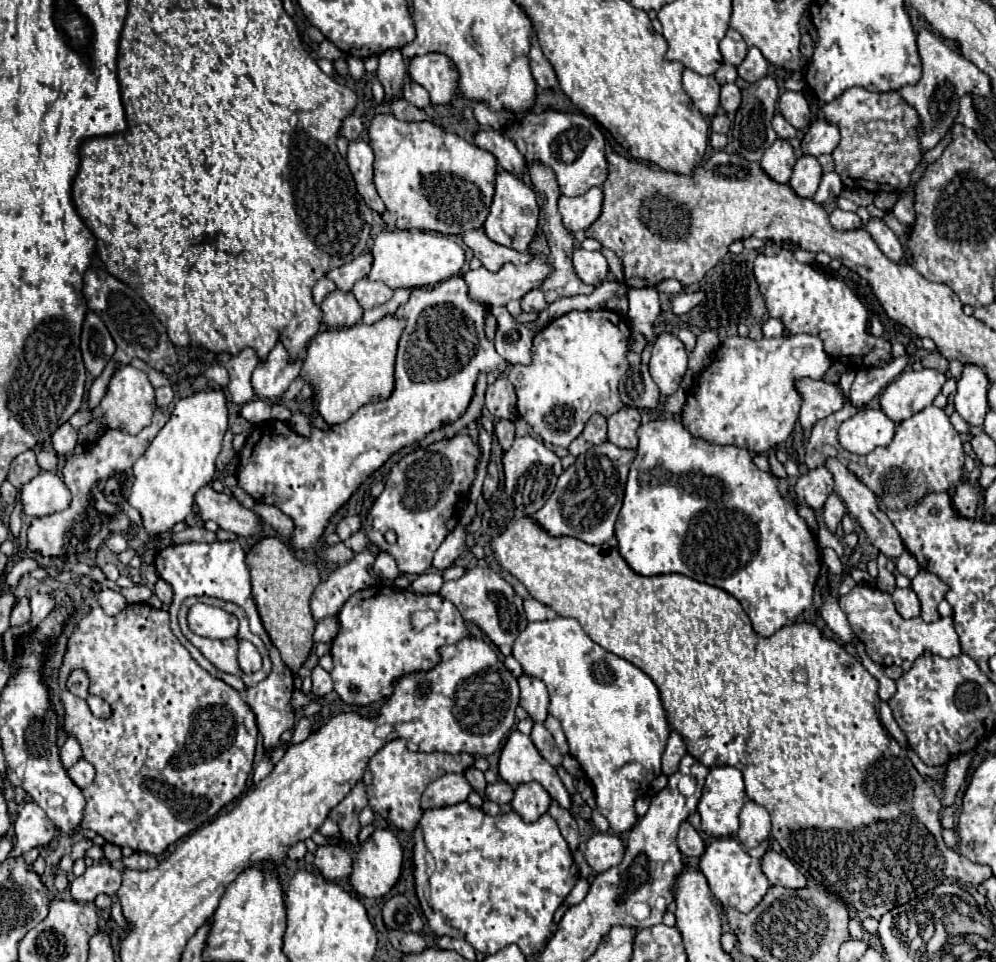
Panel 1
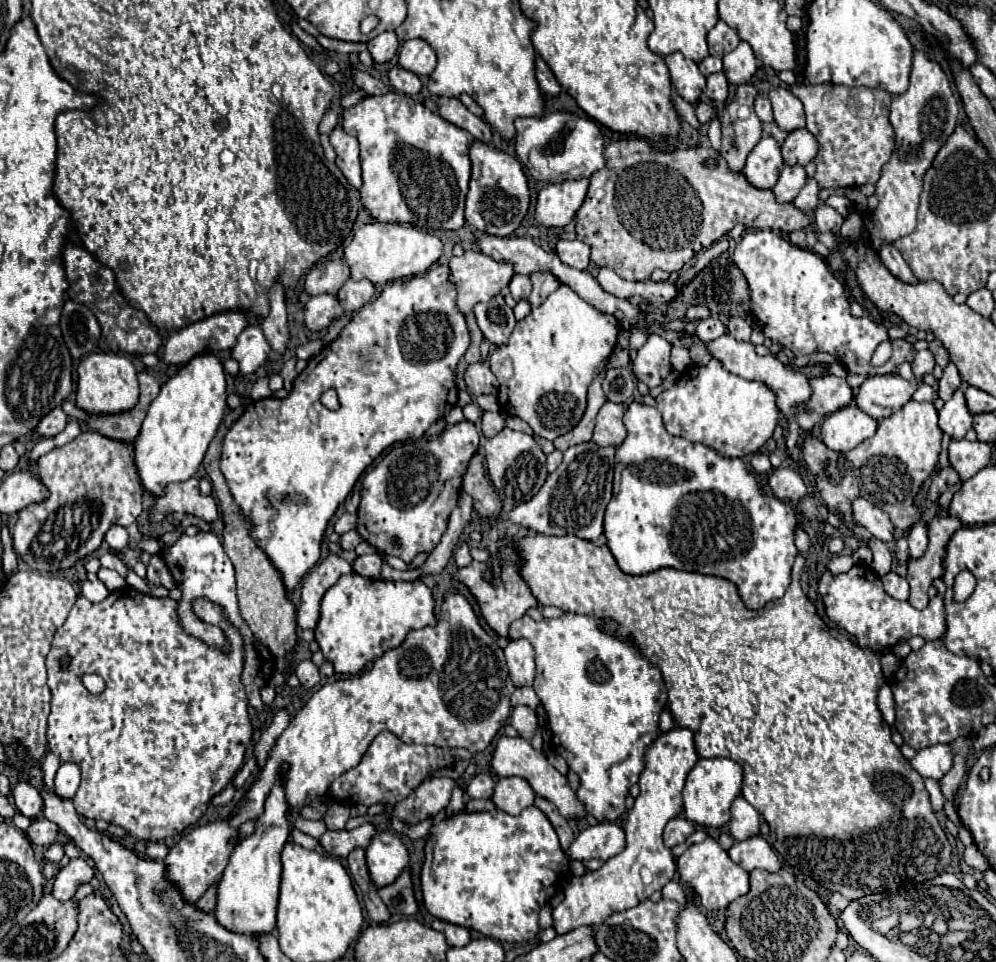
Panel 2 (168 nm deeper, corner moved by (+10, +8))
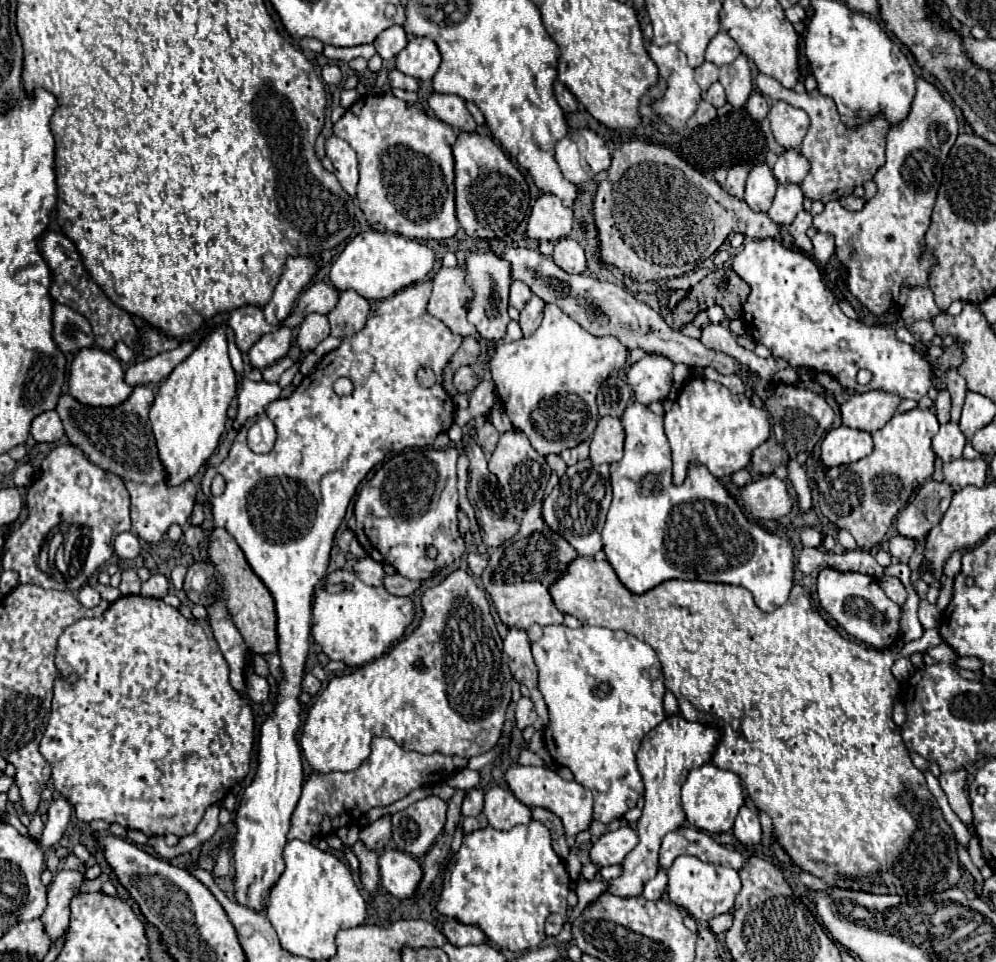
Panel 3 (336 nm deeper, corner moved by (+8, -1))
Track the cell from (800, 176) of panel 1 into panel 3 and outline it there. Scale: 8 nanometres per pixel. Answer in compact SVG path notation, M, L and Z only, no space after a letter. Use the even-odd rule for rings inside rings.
M794 183L778 185L774 203L768 211L768 217L778 225L790 225L794 221L794 217L802 211L802 201L804 201L804 197L802 197L800 185L794 185Z

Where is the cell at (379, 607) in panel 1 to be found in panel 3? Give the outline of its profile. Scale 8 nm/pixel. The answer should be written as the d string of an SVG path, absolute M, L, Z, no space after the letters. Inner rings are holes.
M338 569L338 571L328 573L322 581L322 587L316 589L316 593L314 593L312 637L332 661L344 661L348 667L358 667L358 665L364 665L364 663L370 663L370 661L382 657L390 649L390 645L404 635L404 629L412 623L412 617L414 617L414 607L412 607L412 601L408 597L390 595L384 587L370 587L370 585L362 583L352 571ZM340 581L346 581L352 587L344 593L336 593L336 595L326 591L326 585L334 585L334 583L340 583Z

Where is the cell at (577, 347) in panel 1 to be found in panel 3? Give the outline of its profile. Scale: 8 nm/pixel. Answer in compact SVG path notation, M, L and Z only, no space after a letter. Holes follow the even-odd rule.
M546 305L542 325L536 329L536 333L528 339L500 345L494 353L494 359L490 361L490 371L496 393L512 421L512 427L522 431L530 439L532 447L546 457L552 453L560 455L564 449L590 441L598 423L598 389L614 371L620 371L624 367L626 357L628 349L616 337L594 337L566 313L562 313L556 305Z

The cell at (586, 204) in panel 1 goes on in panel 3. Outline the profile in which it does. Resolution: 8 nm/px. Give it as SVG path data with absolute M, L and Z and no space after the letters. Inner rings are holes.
M542 195L530 211L526 235L538 241L558 241L570 235L572 221L572 207L566 207L556 195Z

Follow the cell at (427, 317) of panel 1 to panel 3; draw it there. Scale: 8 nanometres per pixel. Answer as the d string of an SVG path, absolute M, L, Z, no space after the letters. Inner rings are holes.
M420 281L398 291L396 295L388 299L382 299L378 303L378 309L368 319L362 331L358 331L354 337L342 339L342 345L336 351L330 351L328 355L324 355L316 371L306 375L290 397L276 399L268 405L266 415L270 417L278 433L276 445L270 453L258 455L250 451L246 443L246 433L256 421L256 417L252 417L238 431L234 445L230 449L230 455L220 465L208 467L202 477L202 491L212 505L214 525L224 527L238 541L248 565L258 575L258 579L268 587L274 599L276 617L278 617L276 633L278 633L278 655L282 661L282 681L278 683L274 711L260 727L256 777L244 789L240 807L236 811L236 837L234 837L236 899L238 903L254 911L264 909L264 897L268 889L284 873L282 849L288 841L286 833L290 829L290 817L296 809L296 803L302 791L304 771L302 771L302 755L298 747L298 731L300 731L298 695L302 691L304 665L306 665L306 657L310 649L312 595L316 585L326 577L334 533L346 515L346 507L350 499L354 497L358 483L366 477L366 473L376 463L380 463L392 451L398 453L406 447L432 445L436 435L440 431L448 431L448 427L454 421L454 401L448 397L448 393L442 386L442 369L450 361L452 353L460 347L462 337L452 333L442 321L426 313L430 291L432 291L432 283ZM420 367L430 367L436 375L436 383L430 389L420 387L416 383L416 371ZM338 377L352 379L354 383L352 395L338 397L332 391L332 385ZM216 473L222 473L226 479L226 491L220 497L212 497L210 493L210 481Z

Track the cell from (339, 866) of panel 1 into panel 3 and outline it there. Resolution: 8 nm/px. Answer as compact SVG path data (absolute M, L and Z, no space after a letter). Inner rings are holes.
M384 815L384 817L380 817L380 819L376 819L374 823L370 823L362 833L360 833L360 839L364 841L364 845L368 847L368 849L378 849L378 851L382 851L386 845L388 845L388 841L390 841L390 837L392 837L392 823L390 823L390 815Z

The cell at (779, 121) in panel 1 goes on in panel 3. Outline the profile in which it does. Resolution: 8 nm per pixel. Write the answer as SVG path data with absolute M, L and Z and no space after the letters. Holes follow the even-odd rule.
M754 91L754 93L748 97L746 109L748 109L748 113L752 115L752 119L762 121L762 119L768 115L768 103L766 103L766 97Z

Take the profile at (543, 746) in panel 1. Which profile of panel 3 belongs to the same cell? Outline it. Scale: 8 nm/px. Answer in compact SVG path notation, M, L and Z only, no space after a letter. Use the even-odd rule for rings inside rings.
M520 697L520 701L516 703L516 727L524 729L526 725L534 725L534 721L536 721L534 703L530 701L530 697Z

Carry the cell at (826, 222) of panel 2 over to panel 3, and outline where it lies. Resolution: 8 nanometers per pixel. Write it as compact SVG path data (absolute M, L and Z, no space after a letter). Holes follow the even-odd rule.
M816 233L812 237L812 245L814 245L814 259L818 259L820 263L826 263L830 259L830 255L834 253L834 237L828 233Z

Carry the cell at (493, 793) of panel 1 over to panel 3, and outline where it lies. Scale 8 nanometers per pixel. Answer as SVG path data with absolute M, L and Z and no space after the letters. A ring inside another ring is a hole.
M474 787L466 793L464 797L464 803L462 803L462 815L464 817L470 817L470 815L480 815L482 813L482 807L484 807L484 793L482 789Z

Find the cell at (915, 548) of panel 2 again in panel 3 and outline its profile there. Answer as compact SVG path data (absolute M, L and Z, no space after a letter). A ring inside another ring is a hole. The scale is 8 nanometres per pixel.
M826 567L818 575L818 597L820 605L828 611L828 615L844 627L854 639L876 647L890 649L900 633L900 607L882 593L878 581L864 573L842 573L832 567Z

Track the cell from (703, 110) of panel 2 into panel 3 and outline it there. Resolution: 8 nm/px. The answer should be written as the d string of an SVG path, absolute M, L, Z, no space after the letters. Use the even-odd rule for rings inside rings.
M702 99L702 101L698 103L698 109L696 109L696 115L694 115L694 117L696 117L696 121L698 121L700 125L706 125L706 123L710 123L710 121L716 117L716 109L714 109L708 101Z

